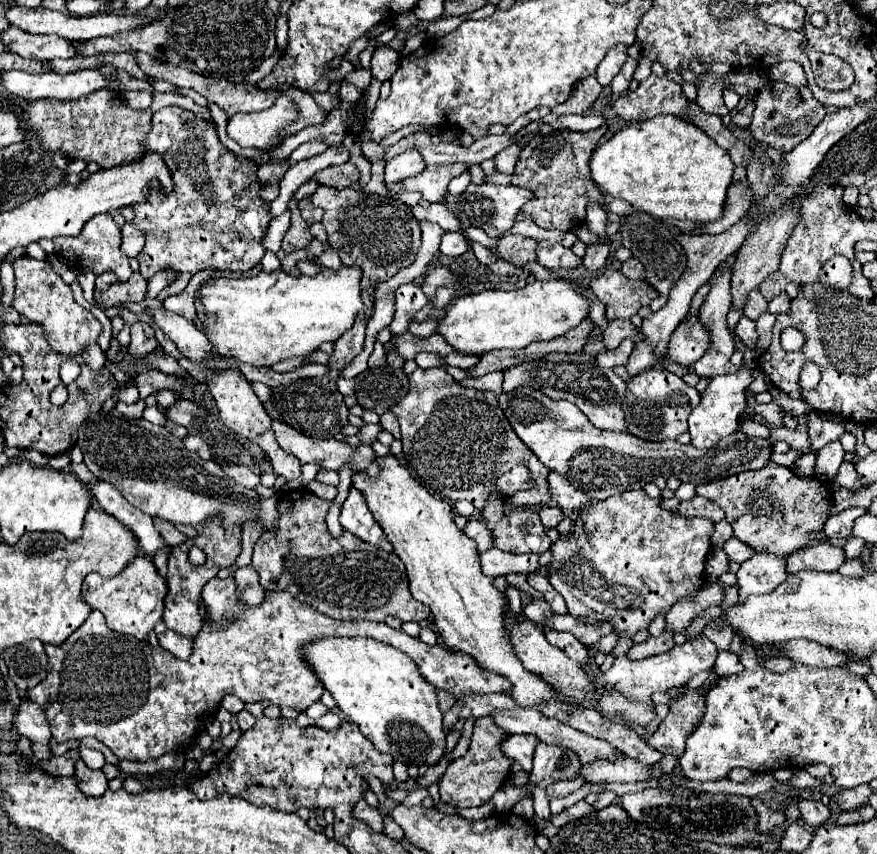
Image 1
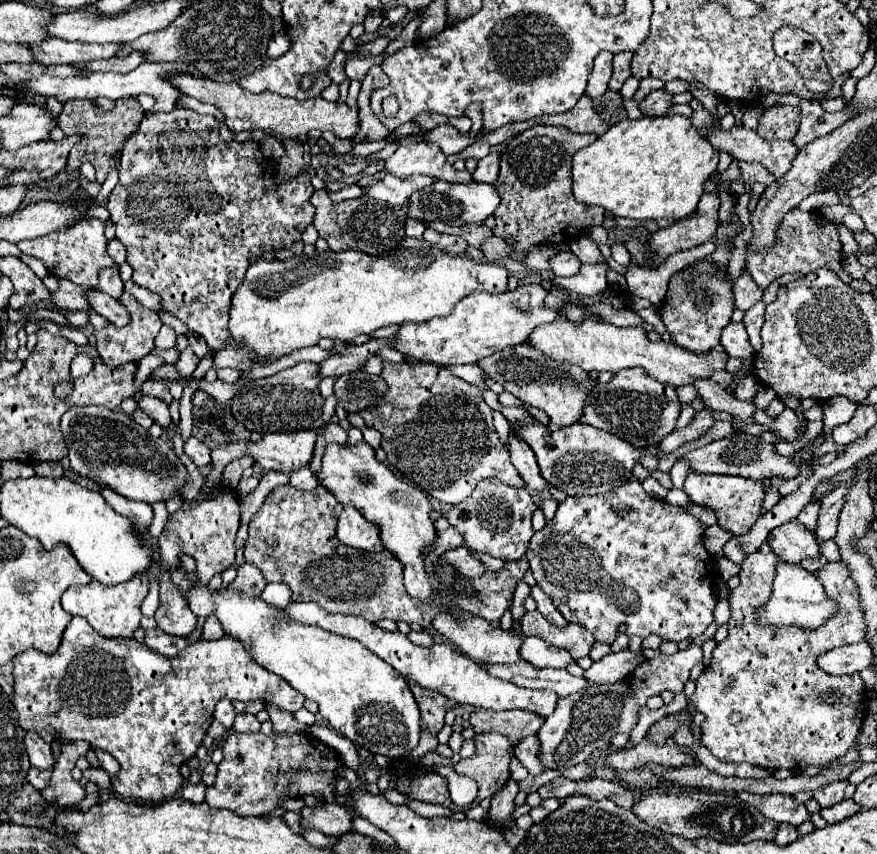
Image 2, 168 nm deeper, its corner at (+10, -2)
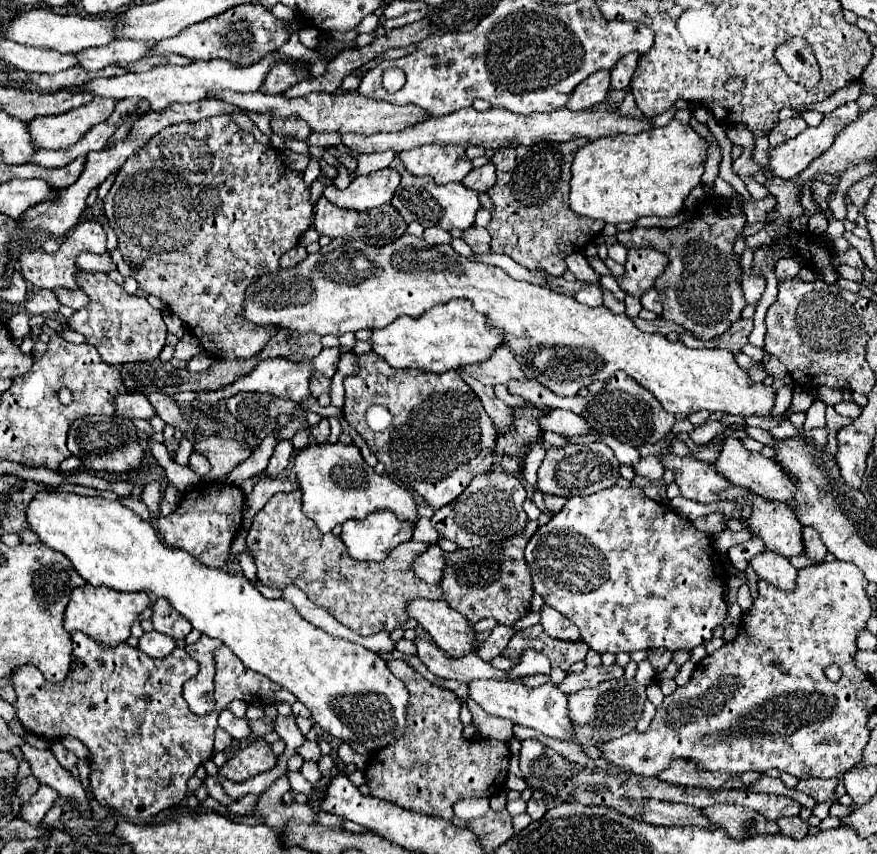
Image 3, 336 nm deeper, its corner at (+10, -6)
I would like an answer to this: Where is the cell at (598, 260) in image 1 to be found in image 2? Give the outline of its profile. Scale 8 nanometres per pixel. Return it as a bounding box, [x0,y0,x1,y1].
[554,262,606,296]

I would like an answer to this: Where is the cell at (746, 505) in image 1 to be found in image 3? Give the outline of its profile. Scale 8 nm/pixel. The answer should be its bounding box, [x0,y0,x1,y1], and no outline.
[662,454,730,504]

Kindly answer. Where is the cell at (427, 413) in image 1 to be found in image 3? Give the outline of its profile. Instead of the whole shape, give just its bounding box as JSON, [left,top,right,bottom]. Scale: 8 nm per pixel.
[342,352,498,510]

